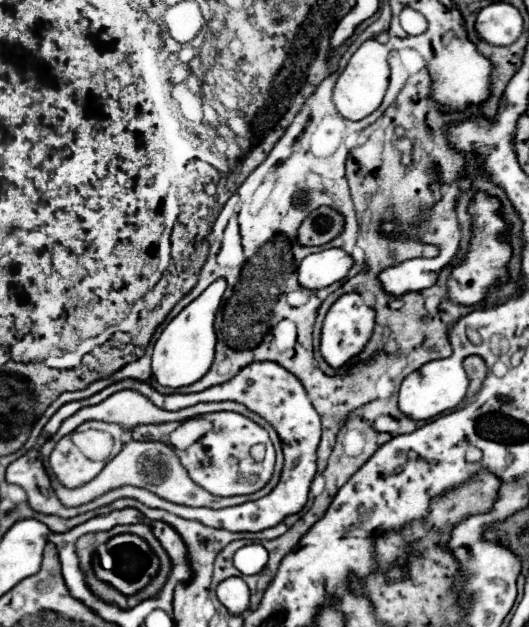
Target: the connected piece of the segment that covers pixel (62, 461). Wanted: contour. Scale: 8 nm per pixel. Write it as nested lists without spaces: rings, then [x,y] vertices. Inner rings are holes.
[[[64,436],[50,454],[50,466],[66,488],[76,488],[90,482],[102,470],[102,462],[88,460],[72,444],[72,436]]]

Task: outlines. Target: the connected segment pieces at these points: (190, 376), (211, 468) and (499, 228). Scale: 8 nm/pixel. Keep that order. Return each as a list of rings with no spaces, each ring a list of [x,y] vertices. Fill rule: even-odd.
[[[216,280],[210,284],[194,302],[190,302],[160,334],[152,352],[152,374],[162,386],[182,388],[198,382],[214,362],[216,348],[216,332],[214,332],[214,316],[220,306],[222,294],[226,290],[226,280]]]
[[[214,412],[201,416],[212,423],[212,432],[202,436],[196,444],[186,450],[176,450],[182,466],[188,470],[190,478],[208,490],[214,496],[236,496],[236,494],[252,494],[260,490],[272,476],[272,448],[270,438],[264,428],[260,428],[250,418],[240,418],[236,412]],[[264,442],[266,456],[262,462],[254,462],[250,456],[250,446]]]
[[[478,192],[468,206],[468,212],[474,216],[474,228],[472,228],[474,236],[472,236],[472,242],[470,242],[470,252],[466,254],[466,262],[452,270],[452,276],[448,280],[450,298],[458,304],[466,304],[466,306],[478,304],[486,296],[486,290],[492,284],[504,282],[506,276],[508,276],[506,274],[506,264],[512,256],[512,248],[510,248],[510,244],[504,244],[500,240],[500,234],[506,232],[506,224],[496,214],[498,206],[500,206],[498,200],[488,198],[482,192]]]

